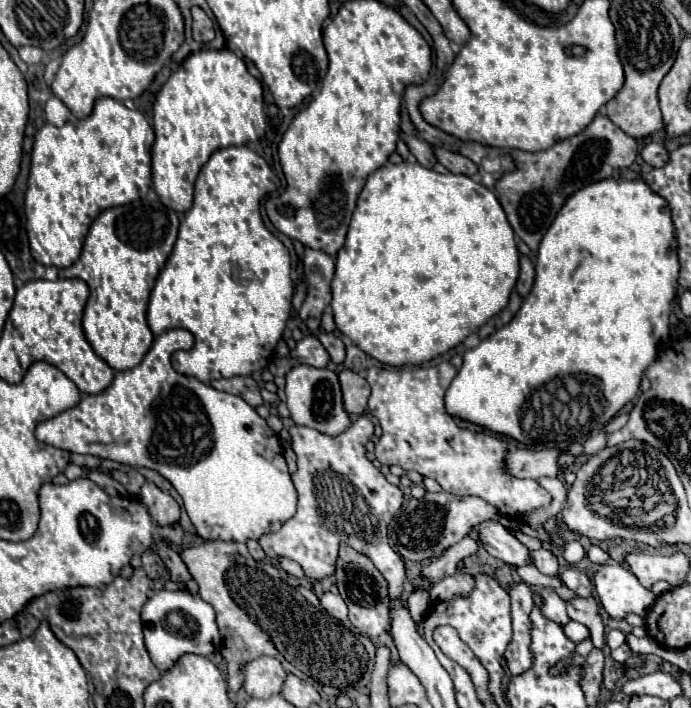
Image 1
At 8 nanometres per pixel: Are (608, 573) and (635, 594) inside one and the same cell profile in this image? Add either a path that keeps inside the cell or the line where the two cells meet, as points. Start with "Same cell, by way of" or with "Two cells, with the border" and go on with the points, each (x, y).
Same cell, by way of (631, 594)

